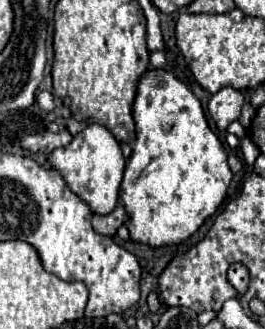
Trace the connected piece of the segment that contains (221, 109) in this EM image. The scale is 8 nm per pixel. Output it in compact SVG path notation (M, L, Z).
M223 87L221 91L217 91L211 97L211 101L209 101L209 113L211 113L213 121L217 123L217 127L221 131L227 129L231 121L239 119L243 103L245 103L243 93L239 89L233 89L233 87Z

